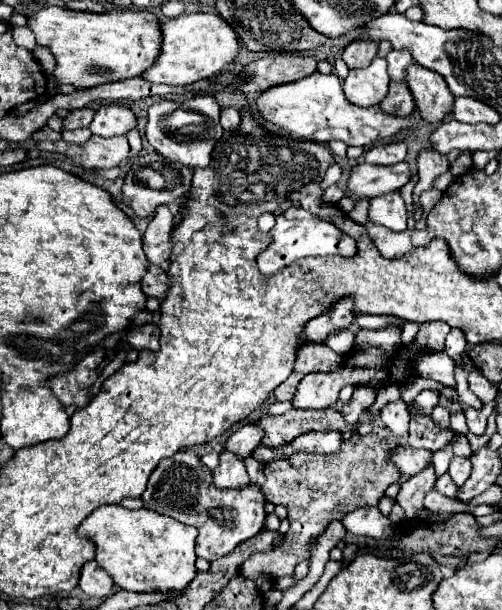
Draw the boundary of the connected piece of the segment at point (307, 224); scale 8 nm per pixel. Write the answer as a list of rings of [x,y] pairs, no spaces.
[[[292,206],[286,210],[286,214],[276,216],[276,226],[272,228],[272,242],[258,256],[258,268],[260,268],[262,276],[270,278],[270,276],[276,276],[278,272],[282,272],[284,266],[294,264],[300,258],[308,258],[308,256],[352,258],[352,256],[356,256],[356,252],[358,252],[356,240],[352,236],[348,236],[346,232],[340,232],[340,228],[336,228],[336,224],[332,224],[332,220],[320,220],[320,218],[312,216],[312,212],[304,210],[302,206],[298,206],[298,208]]]

